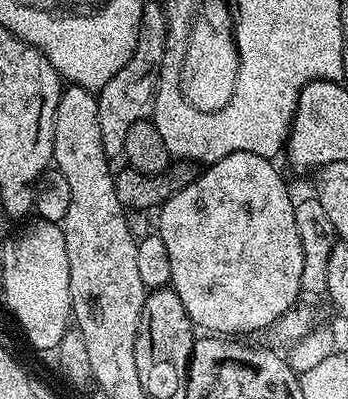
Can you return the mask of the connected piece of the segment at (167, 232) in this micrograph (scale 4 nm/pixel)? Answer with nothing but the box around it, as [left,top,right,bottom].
[156,153,304,337]

